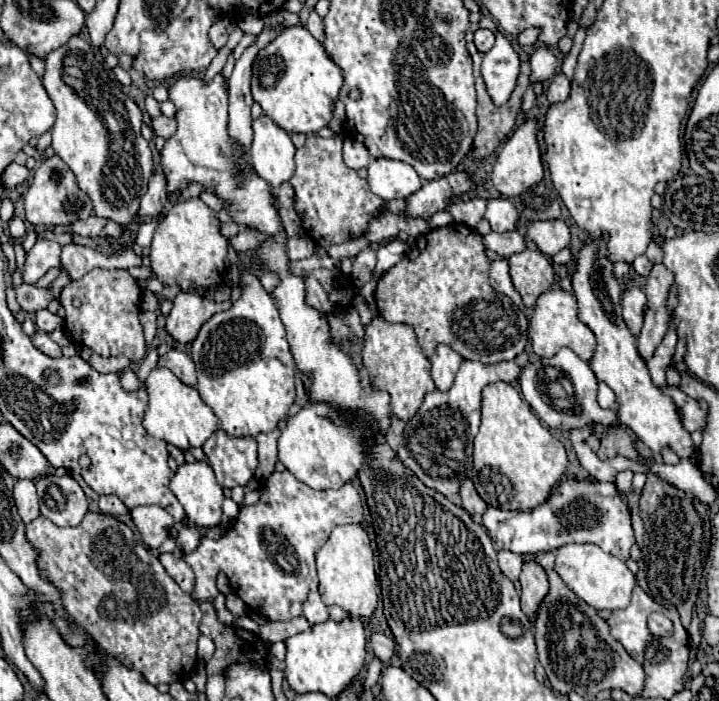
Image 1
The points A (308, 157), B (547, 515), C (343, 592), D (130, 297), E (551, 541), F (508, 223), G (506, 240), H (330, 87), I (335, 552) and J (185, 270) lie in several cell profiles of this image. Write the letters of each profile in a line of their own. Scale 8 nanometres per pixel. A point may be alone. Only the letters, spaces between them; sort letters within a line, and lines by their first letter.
A
B E
C I
D
F
G
H
J

